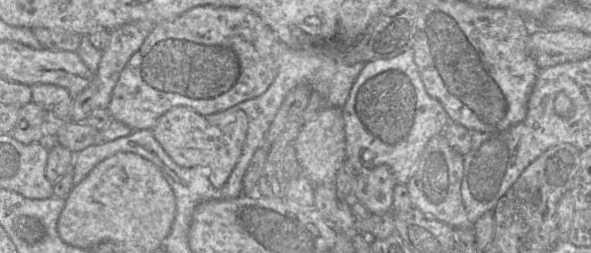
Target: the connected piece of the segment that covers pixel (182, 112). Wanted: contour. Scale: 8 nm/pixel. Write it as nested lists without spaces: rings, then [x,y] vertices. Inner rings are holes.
[[[174,107],[164,113],[151,129],[171,159],[181,167],[201,167],[208,170],[208,178],[215,188],[221,188],[228,180],[244,147],[248,120],[244,113],[234,114],[230,123],[214,126],[207,119],[187,107]]]

